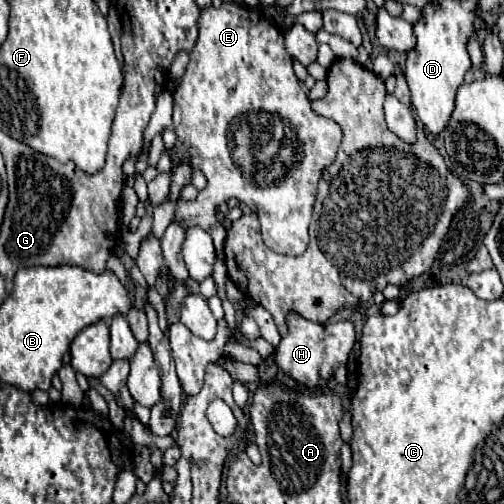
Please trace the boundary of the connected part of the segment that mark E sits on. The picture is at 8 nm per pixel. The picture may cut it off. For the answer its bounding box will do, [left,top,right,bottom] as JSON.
[173,3,341,255]

